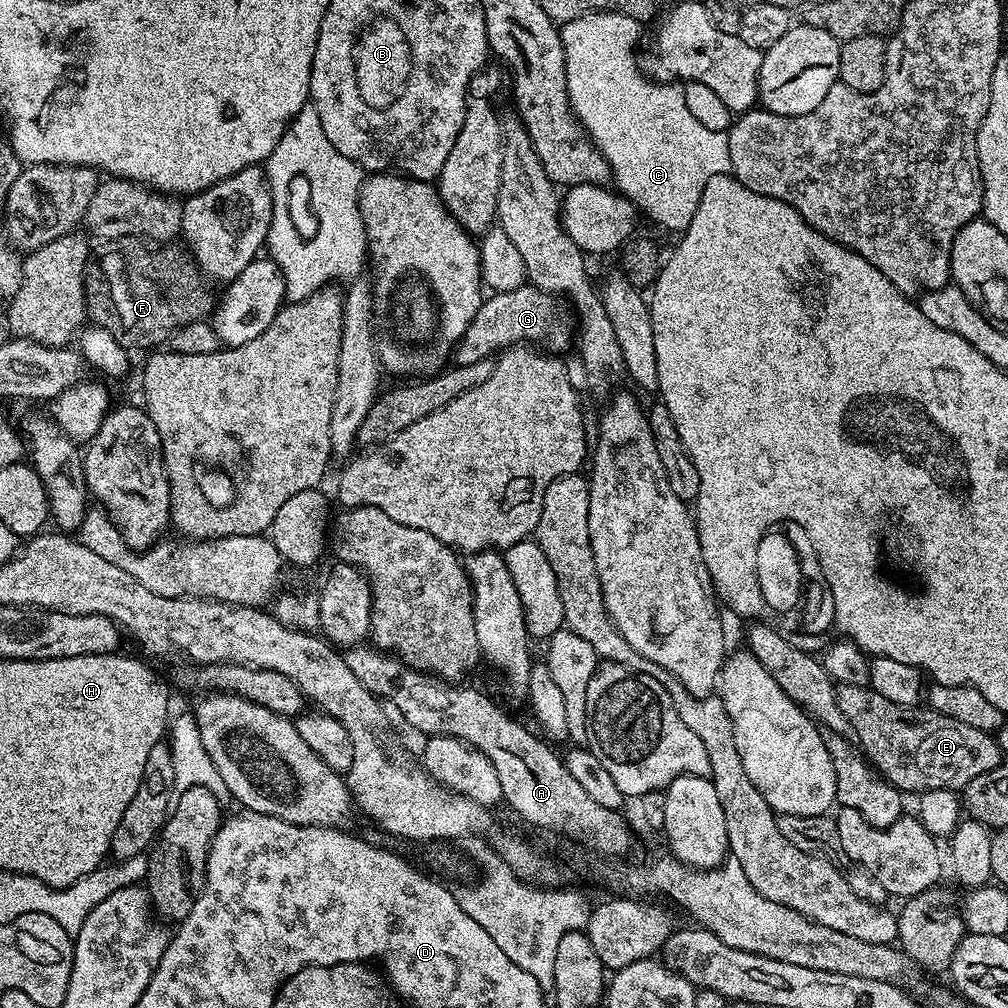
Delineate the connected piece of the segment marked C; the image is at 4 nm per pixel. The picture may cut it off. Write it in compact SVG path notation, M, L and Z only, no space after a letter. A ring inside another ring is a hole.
M615 10L587 12L573 20L563 21L560 37L566 54L568 97L576 119L588 131L596 149L608 159L612 180L617 184L615 187L654 223L680 234L690 226L706 182L710 182L714 174L732 171L728 133L702 126L702 122L690 114L684 88L679 83L657 82L645 75L638 56L636 60L632 53L640 40L640 24L637 17Z

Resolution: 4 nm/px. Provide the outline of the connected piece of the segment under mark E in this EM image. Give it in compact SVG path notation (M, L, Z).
M841 684L836 688L836 696L839 709L846 714L846 722L850 722L852 736L860 752L867 758L871 767L880 776L884 775L892 783L889 785L901 793L919 794L939 788L963 790L980 774L986 774L1002 763L1000 741L991 732L974 730L974 726L966 726L966 722L946 718L946 714L938 714L924 706L895 705L871 687Z

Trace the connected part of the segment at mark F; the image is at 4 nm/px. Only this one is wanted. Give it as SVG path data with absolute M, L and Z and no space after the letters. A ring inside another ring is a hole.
M124 242L119 246L105 247L108 249L97 260L96 257L89 259L88 267L84 270L87 319L102 330L108 330L124 349L159 349L167 345L180 328L190 323L207 321L213 315L218 304L217 297L212 297L213 285L201 272L187 247L175 248L176 246L169 242L152 250L156 252L136 252L135 243Z

